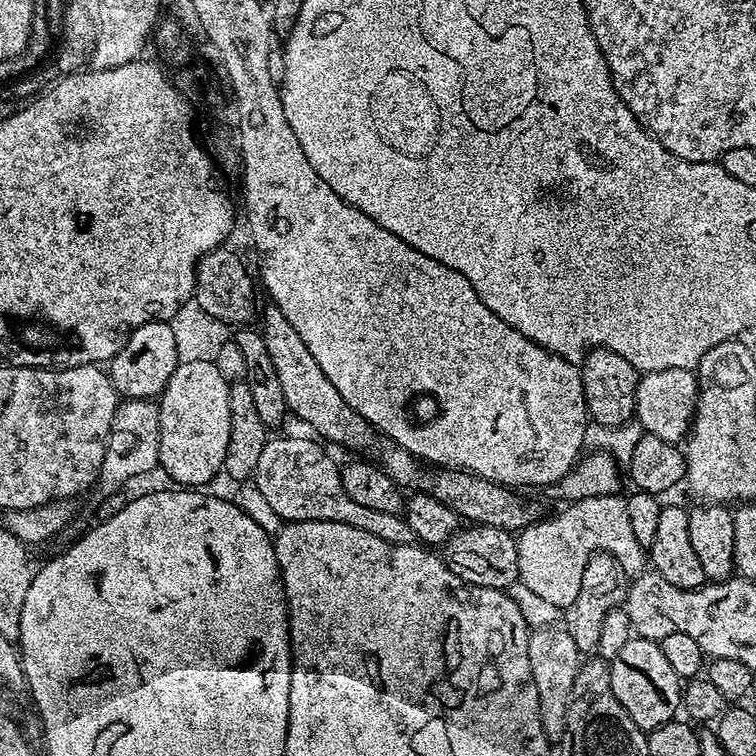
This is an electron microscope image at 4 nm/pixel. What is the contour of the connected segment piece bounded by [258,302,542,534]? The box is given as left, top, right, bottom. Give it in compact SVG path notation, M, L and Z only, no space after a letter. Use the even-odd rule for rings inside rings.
M268 302L265 305L258 316L258 331L264 335L266 351L270 353L270 362L274 362L274 371L278 373L278 383L282 386L282 398L286 402L288 412L305 422L310 422L313 433L321 441L327 442L329 445L337 444L338 447L352 452L348 454L355 454L357 457L367 460L369 464L378 465L401 490L412 488L413 493L426 492L429 496L438 498L438 502L450 506L450 510L458 513L461 521L471 522L473 525L488 524L492 528L501 528L516 534L527 528L529 524L536 524L542 519L538 501L523 500L516 493L519 491L503 484L496 484L493 480L475 476L472 472L465 472L458 468L428 467L425 461L410 454L410 450L398 446L398 442L394 442L394 438L382 434L370 422L366 422L366 418L362 418L362 414L358 414L358 410L350 407L346 398L342 398L342 394L338 394L338 390L334 390L330 378L326 378L326 374L322 374L322 366L318 366L318 362L314 362L314 354L310 354L306 342L302 342L298 330L294 330L294 326L290 326L286 314L282 314L282 310L278 310L276 304Z

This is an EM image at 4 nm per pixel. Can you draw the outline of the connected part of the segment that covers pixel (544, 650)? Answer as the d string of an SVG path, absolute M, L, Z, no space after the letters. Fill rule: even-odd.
M553 626L529 631L528 657L530 674L534 678L535 688L538 689L538 710L542 730L548 735L549 741L559 742L564 738L566 710L573 690L574 678L582 663L582 653L574 646L574 638L569 634L567 627Z

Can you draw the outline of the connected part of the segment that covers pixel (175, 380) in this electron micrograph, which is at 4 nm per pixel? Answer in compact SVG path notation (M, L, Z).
M186 362L177 364L174 374L170 374L170 382L166 382L164 391L158 397L160 405L160 459L159 467L172 480L177 480L180 486L208 486L208 483L217 475L221 475L226 458L226 446L230 446L230 394L228 393L229 380L218 374L215 362Z

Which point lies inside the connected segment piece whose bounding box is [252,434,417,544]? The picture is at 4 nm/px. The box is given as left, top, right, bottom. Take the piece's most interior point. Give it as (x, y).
(300, 480)

